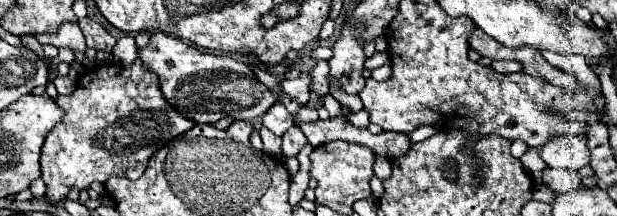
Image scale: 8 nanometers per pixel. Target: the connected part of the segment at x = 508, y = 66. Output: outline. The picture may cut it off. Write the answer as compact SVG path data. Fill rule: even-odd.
M495 61L493 65L493 71L499 71L499 73L515 73L515 71L521 71L521 63L519 61Z

